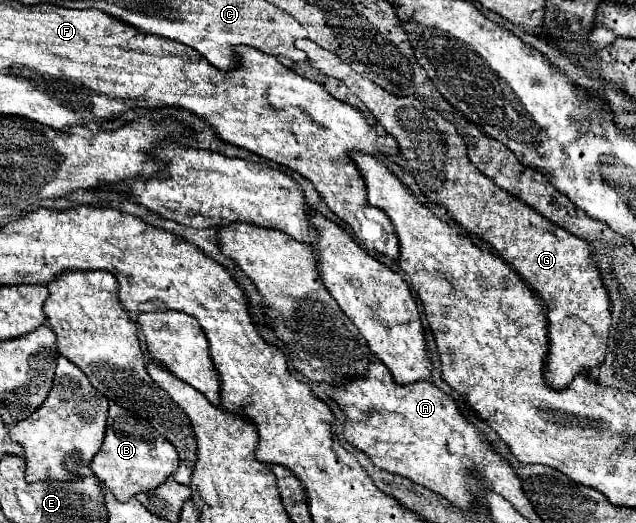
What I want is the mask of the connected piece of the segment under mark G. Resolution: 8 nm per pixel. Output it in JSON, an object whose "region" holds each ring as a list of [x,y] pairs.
{"region":[[[297,39],[295,47],[307,53],[307,61],[321,75],[343,81],[359,97],[385,131],[397,141],[401,157],[411,167],[419,189],[429,203],[447,209],[449,217],[463,231],[485,241],[491,251],[509,263],[515,273],[539,295],[547,307],[547,365],[543,379],[553,389],[565,389],[575,375],[597,367],[605,359],[607,333],[611,325],[609,297],[601,283],[597,265],[591,261],[591,245],[567,233],[555,223],[543,219],[523,201],[499,189],[493,181],[477,171],[467,159],[467,147],[455,125],[437,111],[427,109],[415,97],[395,97],[357,75],[337,55],[325,51],[311,39]]]}

